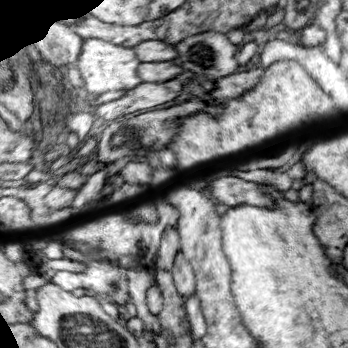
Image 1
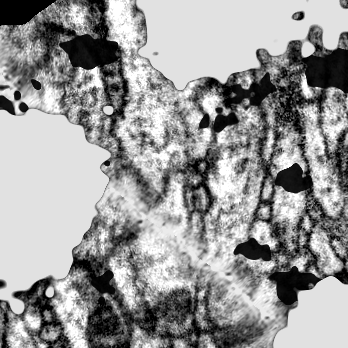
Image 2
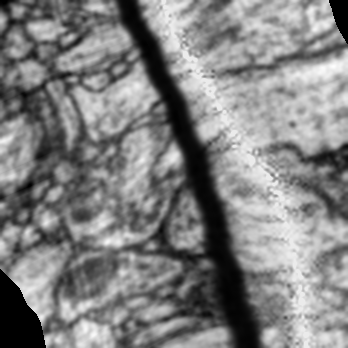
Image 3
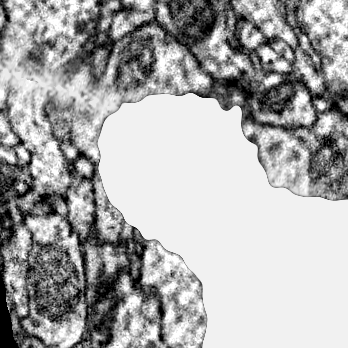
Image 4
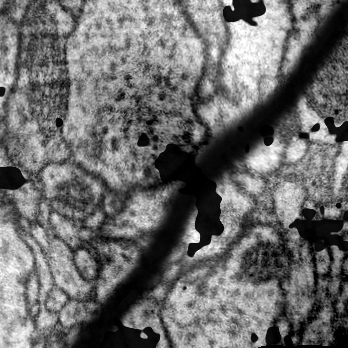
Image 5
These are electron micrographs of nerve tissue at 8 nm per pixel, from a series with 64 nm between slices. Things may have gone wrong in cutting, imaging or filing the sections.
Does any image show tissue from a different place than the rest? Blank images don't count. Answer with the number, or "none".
1

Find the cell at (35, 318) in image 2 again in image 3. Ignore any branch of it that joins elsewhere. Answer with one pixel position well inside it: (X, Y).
(153, 311)

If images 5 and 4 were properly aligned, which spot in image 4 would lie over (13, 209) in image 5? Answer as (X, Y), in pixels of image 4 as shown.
(325, 64)

